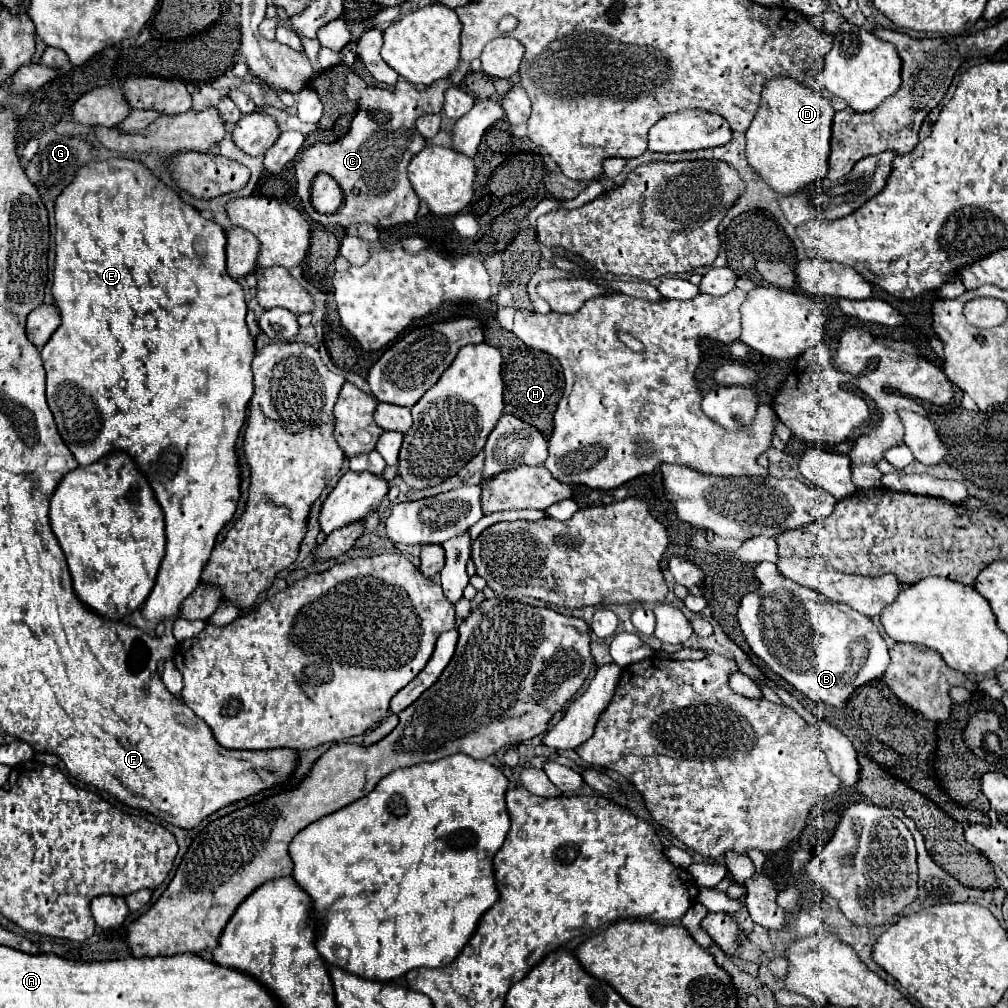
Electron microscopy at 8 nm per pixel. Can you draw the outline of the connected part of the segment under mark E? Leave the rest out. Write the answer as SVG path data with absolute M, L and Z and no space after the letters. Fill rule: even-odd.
M113 158L113 162L107 160L83 166L79 170L79 176L75 176L75 180L61 192L59 200L55 202L55 220L57 220L57 232L55 232L57 258L53 270L53 298L61 310L63 322L41 350L47 372L47 404L55 416L55 424L65 446L71 450L71 454L81 466L97 462L99 458L111 454L111 450L121 450L129 454L135 460L137 468L147 476L155 492L155 498L165 514L167 552L161 562L155 588L151 590L141 612L143 618L161 622L163 618L177 616L181 602L197 588L203 566L207 564L209 554L215 546L215 538L221 532L221 528L233 518L241 496L241 476L239 476L241 472L235 444L245 424L247 404L253 396L251 360L255 354L255 342L249 336L249 328L245 324L245 314L247 314L245 296L241 286L225 270L225 244L227 244L225 230L219 224L205 220L193 206L185 204L145 166L139 166L139 162Z

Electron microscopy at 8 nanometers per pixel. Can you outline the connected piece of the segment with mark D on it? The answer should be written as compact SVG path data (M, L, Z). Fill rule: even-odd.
M775 76L763 92L759 110L745 132L747 162L779 194L791 194L827 174L827 156L831 148L833 106L815 90L795 78Z

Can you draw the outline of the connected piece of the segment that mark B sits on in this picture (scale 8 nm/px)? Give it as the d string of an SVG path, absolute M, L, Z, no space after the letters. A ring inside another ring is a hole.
M767 564L767 578L761 580L757 592L743 596L739 624L751 650L773 672L811 700L835 708L845 708L859 686L881 678L889 664L889 652L871 618L783 578L773 564Z

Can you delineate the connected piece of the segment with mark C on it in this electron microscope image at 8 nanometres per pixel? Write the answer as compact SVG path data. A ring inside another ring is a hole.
M349 72L345 92L347 98L359 106L355 118L351 120L349 134L333 144L315 144L303 150L301 160L295 164L297 196L301 198L305 212L323 226L339 224L347 228L351 224L367 222L375 228L389 228L415 222L419 198L409 184L407 164L417 152L425 148L425 138L419 136L415 120L423 114L439 114L443 110L443 94L451 86L451 78L441 78L423 90L417 90L409 82L397 82L395 90L391 92L387 88L365 86L359 74ZM319 172L329 174L345 194L345 204L337 214L319 214L311 206L311 182ZM353 188L361 188L361 192L353 196Z

